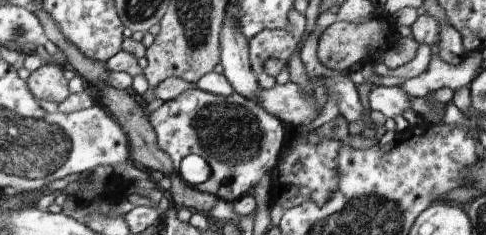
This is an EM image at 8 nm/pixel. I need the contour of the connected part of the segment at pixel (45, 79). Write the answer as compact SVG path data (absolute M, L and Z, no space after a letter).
M43 63L40 68L32 71L27 79L31 93L41 101L55 101L60 104L71 94L64 72L65 67L59 64Z

